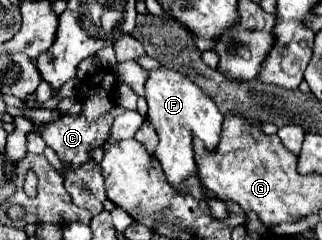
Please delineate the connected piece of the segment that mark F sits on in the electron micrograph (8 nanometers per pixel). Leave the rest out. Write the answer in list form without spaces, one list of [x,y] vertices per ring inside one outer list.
[[[157,67],[149,71],[145,81],[145,99],[149,105],[149,123],[155,127],[159,135],[159,145],[155,149],[155,157],[163,165],[167,181],[177,191],[187,191],[193,197],[201,197],[201,185],[197,181],[197,165],[193,159],[193,135],[197,135],[207,149],[215,149],[219,143],[219,133],[223,125],[223,113],[217,109],[213,99],[205,95],[191,79],[181,75],[169,67]]]

